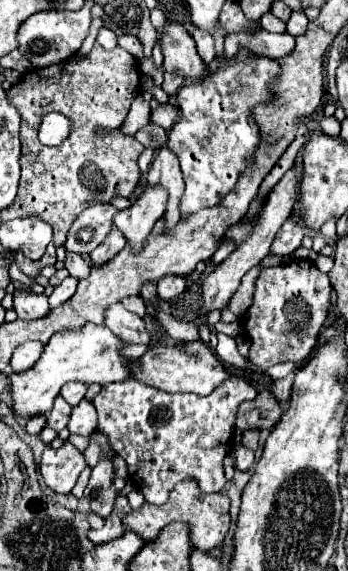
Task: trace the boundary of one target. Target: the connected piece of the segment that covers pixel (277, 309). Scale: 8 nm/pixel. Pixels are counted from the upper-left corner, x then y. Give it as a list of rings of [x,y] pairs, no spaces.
[[[292,259],[284,265],[278,267],[266,267],[260,271],[256,279],[256,291],[254,291],[254,301],[246,311],[244,325],[242,329],[246,331],[248,339],[252,341],[250,345],[250,363],[256,365],[258,369],[266,371],[272,365],[294,361],[300,365],[310,357],[314,347],[318,345],[318,333],[328,317],[330,311],[330,297],[332,297],[332,285],[326,273],[322,273],[314,261],[310,259]]]

